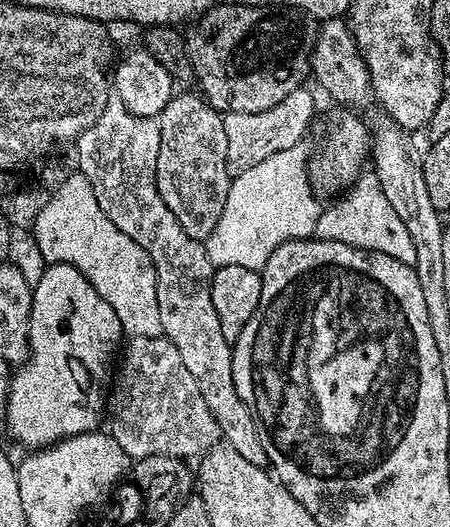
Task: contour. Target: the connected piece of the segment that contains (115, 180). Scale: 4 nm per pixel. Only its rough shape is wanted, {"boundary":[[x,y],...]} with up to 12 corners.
{"boundary":[[117,98],[74,141],[78,171],[149,254],[163,335],[222,439],[267,464],[233,386],[204,241],[157,190],[159,122]]}

